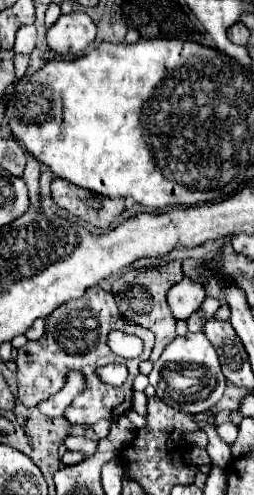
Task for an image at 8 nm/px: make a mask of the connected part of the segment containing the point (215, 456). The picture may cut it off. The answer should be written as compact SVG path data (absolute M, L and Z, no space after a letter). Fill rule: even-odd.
M203 427L203 431L209 435L209 447L207 447L207 453L213 461L213 465L221 465L225 467L229 461L227 461L227 443L223 443L215 431L215 427Z

